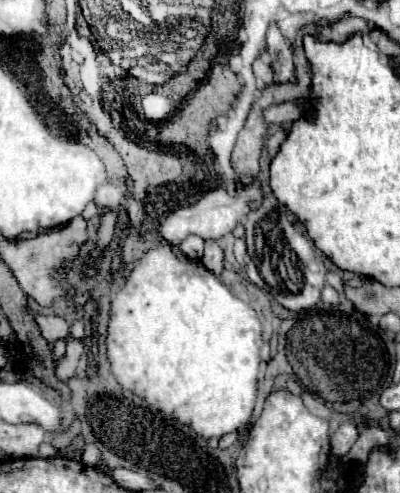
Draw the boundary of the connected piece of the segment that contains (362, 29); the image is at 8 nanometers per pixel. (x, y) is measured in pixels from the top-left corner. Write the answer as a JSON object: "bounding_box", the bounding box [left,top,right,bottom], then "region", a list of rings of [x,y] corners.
{"bounding_box":[333,16,372,43],"region":[[[344,16],[342,20],[333,24],[333,36],[336,43],[343,43],[354,34],[370,34],[372,26],[362,20],[362,18],[354,18],[354,16]]]}

